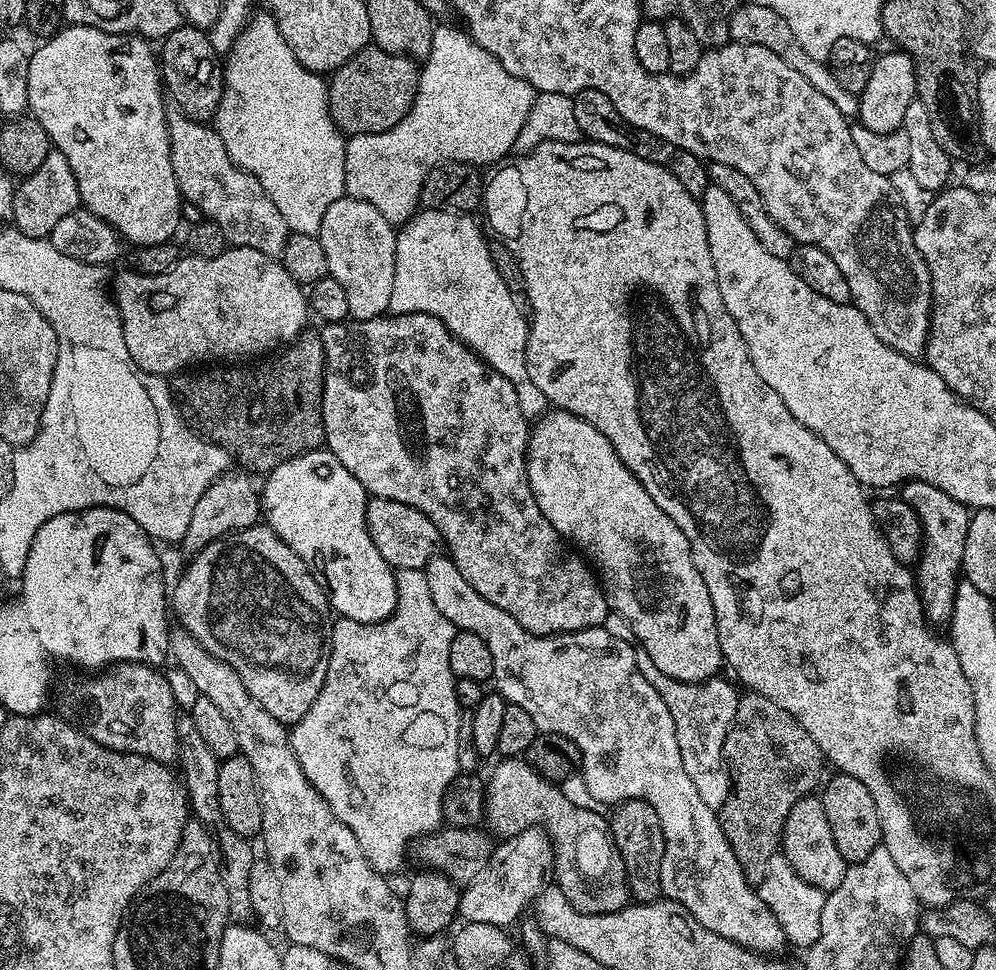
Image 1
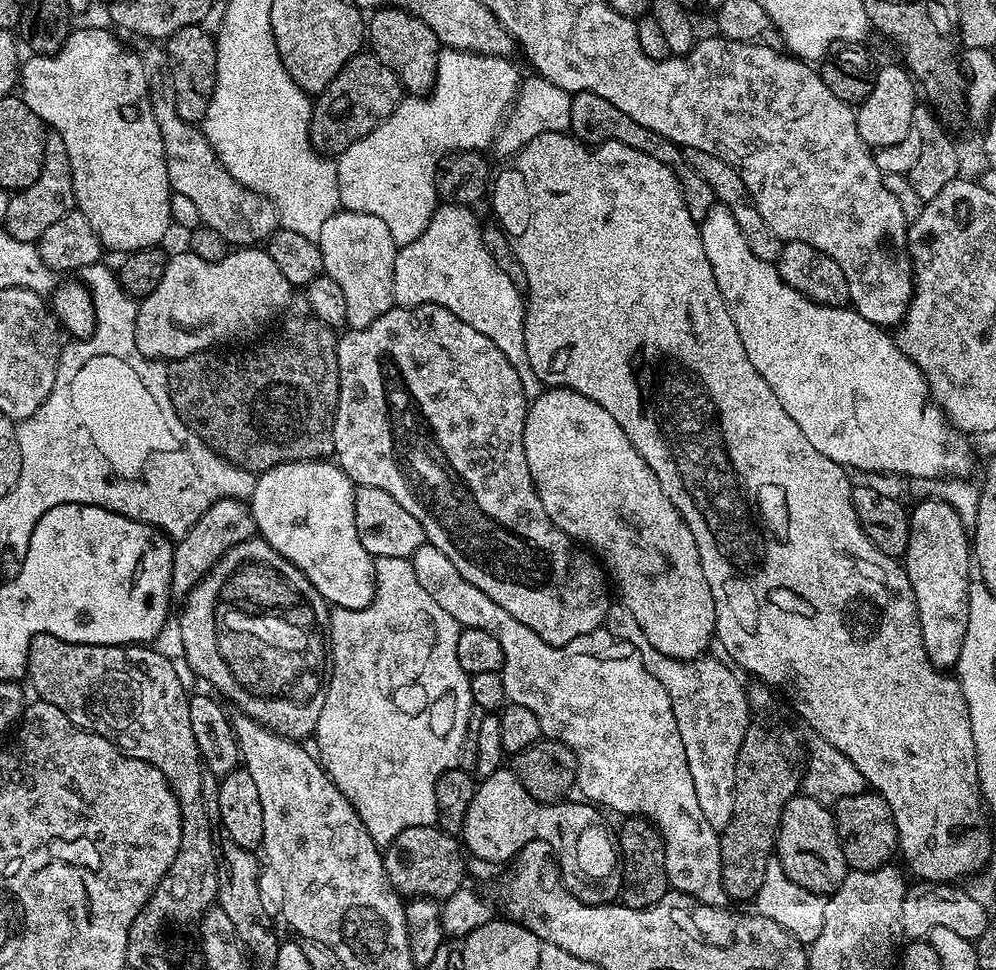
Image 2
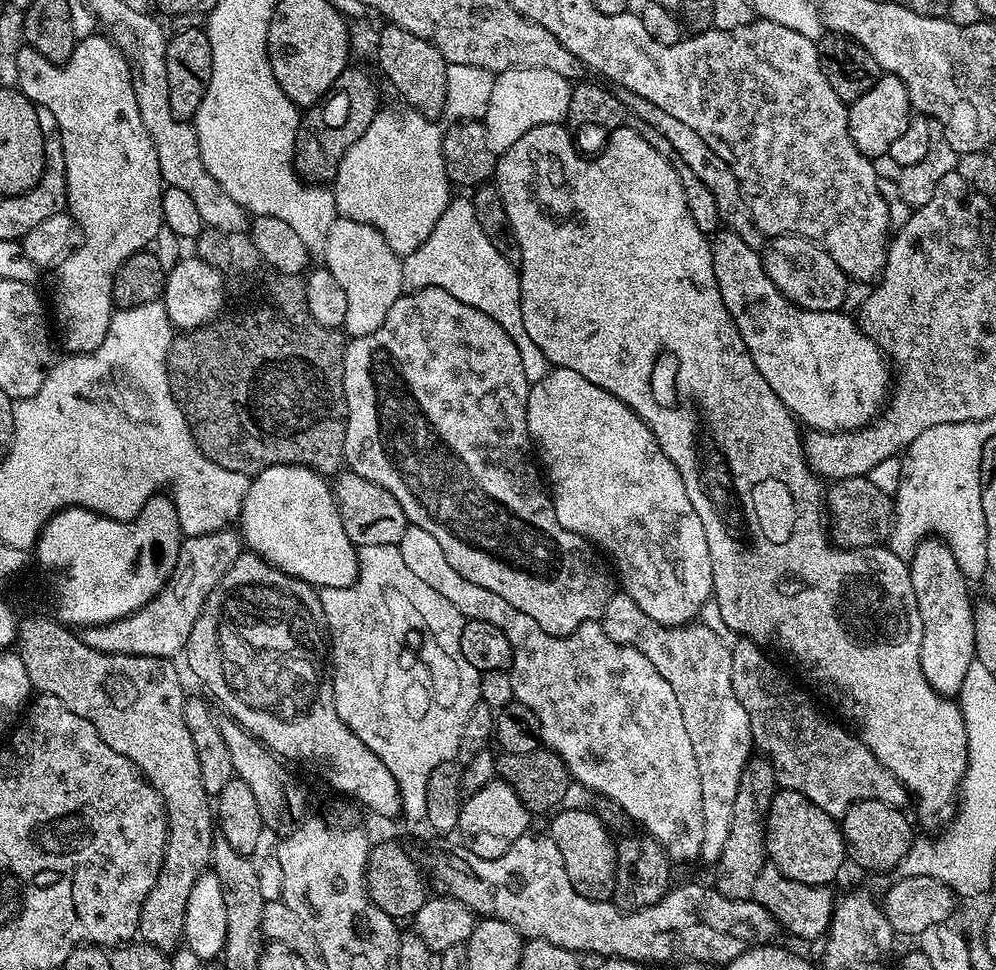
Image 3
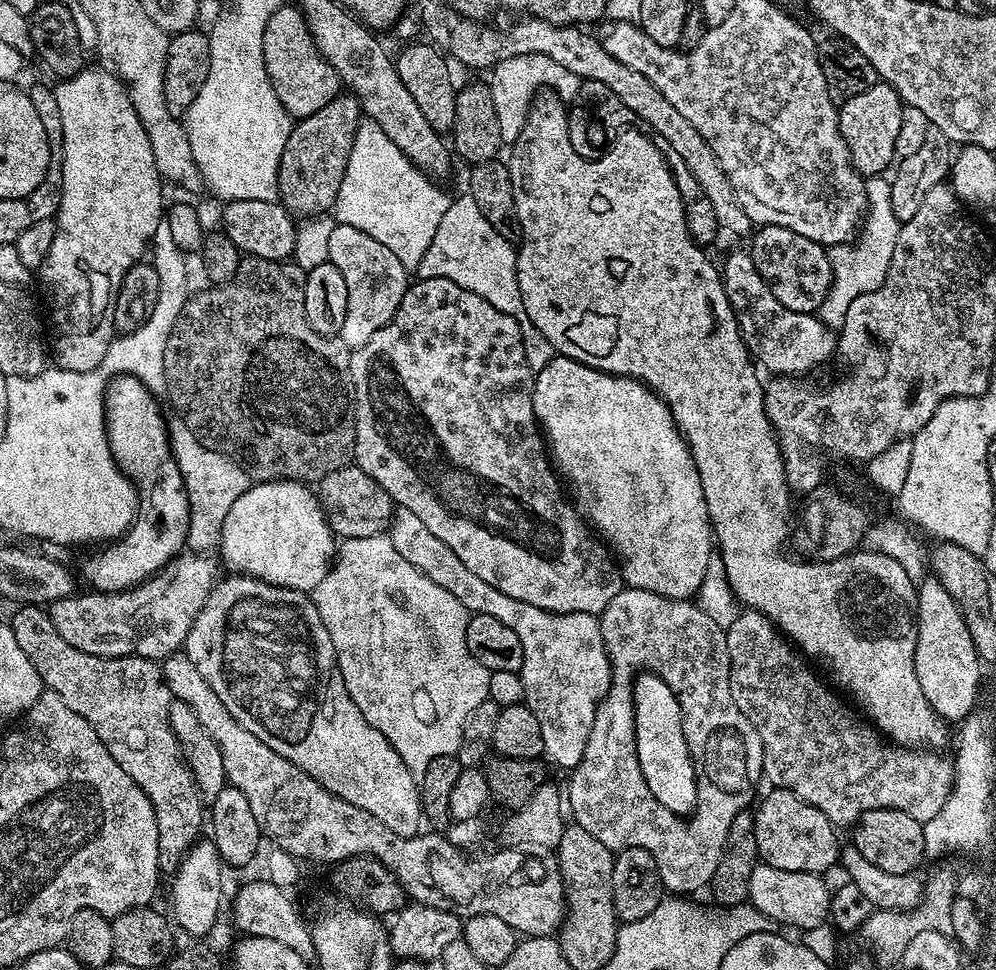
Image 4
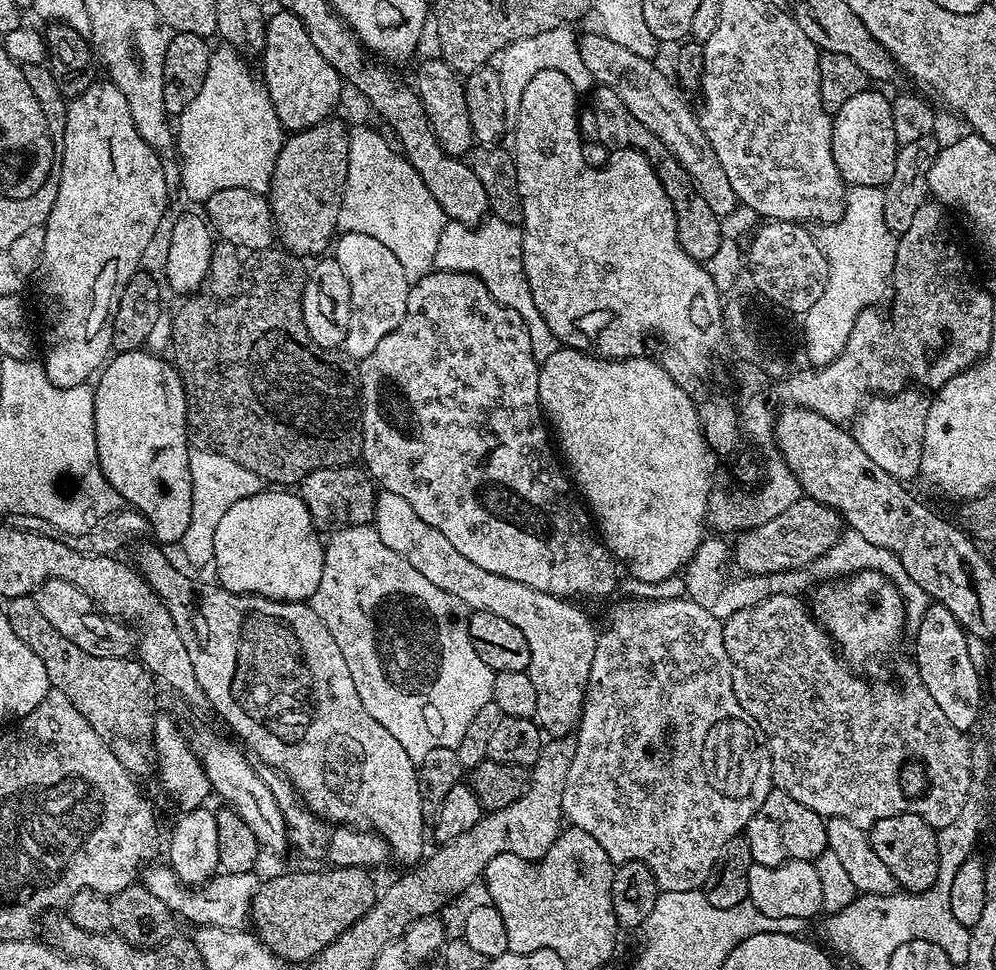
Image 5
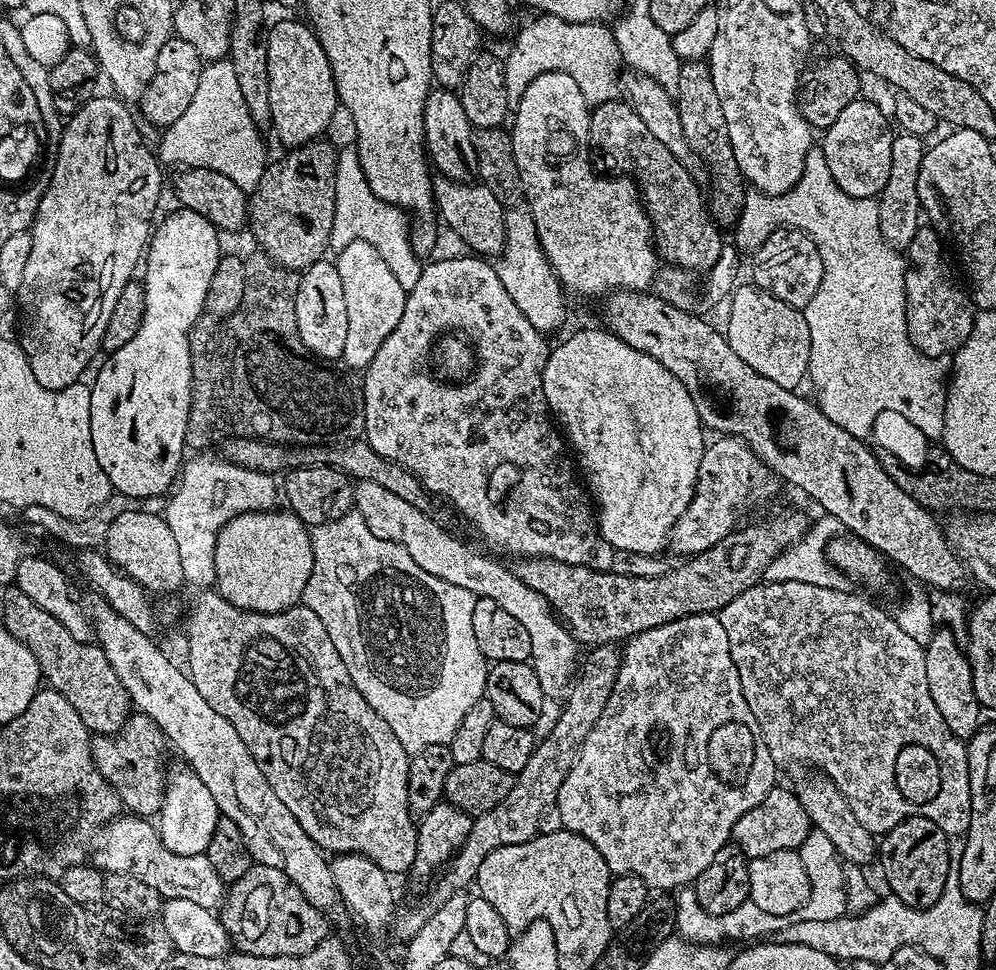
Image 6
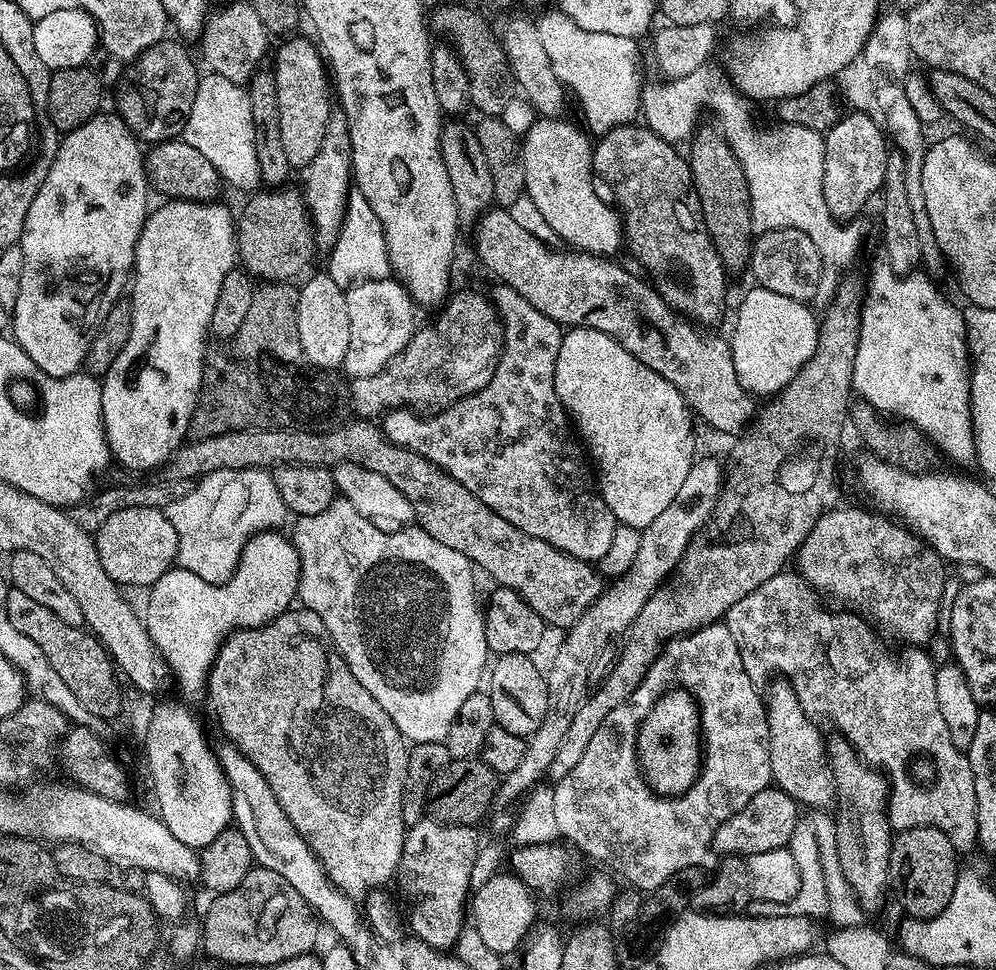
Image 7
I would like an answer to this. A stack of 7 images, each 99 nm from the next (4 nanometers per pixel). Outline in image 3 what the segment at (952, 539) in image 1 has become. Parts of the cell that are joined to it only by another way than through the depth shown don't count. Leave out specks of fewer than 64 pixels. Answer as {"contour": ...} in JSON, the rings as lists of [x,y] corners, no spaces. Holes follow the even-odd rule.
{"contour":[[[929,538],[916,547],[912,559],[908,564],[910,582],[914,586],[914,598],[918,602],[918,614],[922,618],[922,674],[926,674],[926,682],[939,696],[949,698],[959,697],[962,682],[966,679],[966,672],[970,670],[976,659],[976,643],[974,642],[974,599],[968,593],[969,581],[962,574],[950,546],[939,538]]]}

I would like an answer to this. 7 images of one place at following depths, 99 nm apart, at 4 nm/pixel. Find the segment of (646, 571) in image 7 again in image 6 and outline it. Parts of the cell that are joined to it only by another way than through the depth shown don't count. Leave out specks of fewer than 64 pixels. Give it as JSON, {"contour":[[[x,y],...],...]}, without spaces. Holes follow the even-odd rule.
{"contour":[[[717,435],[715,439],[702,454],[696,493],[692,496],[690,506],[682,510],[682,518],[674,522],[672,533],[668,535],[667,547],[673,548],[680,558],[697,556],[700,552],[710,550],[710,546],[722,542],[722,538],[730,535],[741,523],[740,512],[746,511],[748,504],[768,500],[776,492],[778,477],[768,471],[746,441],[737,436]]]}

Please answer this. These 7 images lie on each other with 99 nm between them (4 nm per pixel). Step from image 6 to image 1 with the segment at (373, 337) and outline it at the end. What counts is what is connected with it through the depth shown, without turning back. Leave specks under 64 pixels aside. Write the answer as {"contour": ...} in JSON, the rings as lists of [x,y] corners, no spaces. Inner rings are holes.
{"contour":[[[345,194],[331,203],[321,220],[319,238],[322,250],[326,250],[328,275],[342,286],[349,304],[349,317],[353,320],[372,320],[383,316],[390,306],[390,294],[394,294],[394,270],[396,269],[397,229],[370,202]]]}

